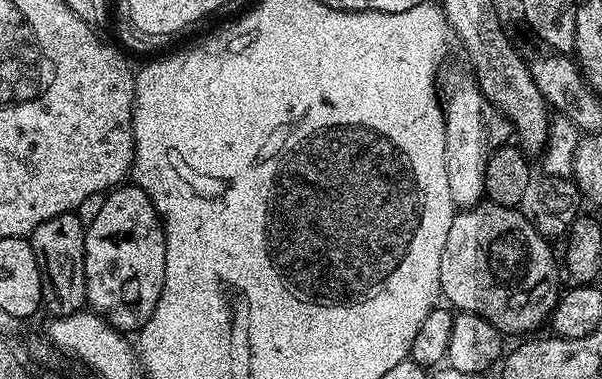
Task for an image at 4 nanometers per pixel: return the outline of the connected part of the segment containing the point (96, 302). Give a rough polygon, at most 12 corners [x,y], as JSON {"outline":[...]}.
{"outline":[[134,183],[85,229],[87,305],[120,333],[165,283],[159,212]]}

